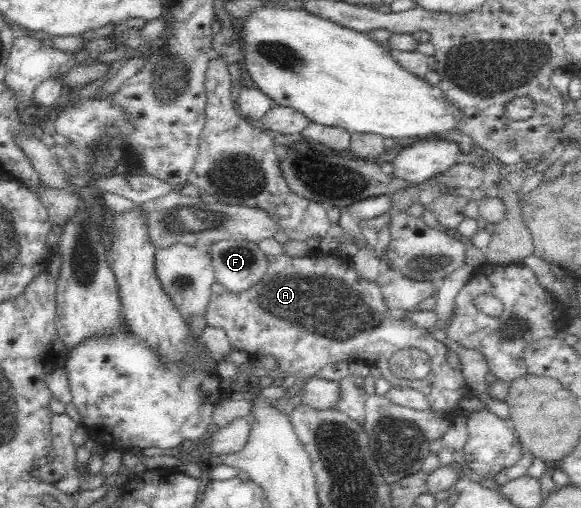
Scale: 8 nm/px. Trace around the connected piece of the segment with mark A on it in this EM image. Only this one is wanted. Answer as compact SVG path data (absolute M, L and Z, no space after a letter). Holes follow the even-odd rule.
M285 252L268 257L268 268L260 282L244 292L231 293L223 284L214 281L210 286L210 296L206 304L205 319L208 327L222 328L230 341L232 349L249 353L252 358L272 355L278 360L278 367L287 376L294 374L297 380L310 378L327 364L333 362L355 362L362 360L368 366L378 366L380 372L392 386L412 387L422 391L429 402L430 410L446 415L456 416L460 410L459 401L468 396L472 390L467 385L463 371L450 367L446 361L446 347L435 340L427 331L410 324L400 318L389 308L383 299L381 288L377 283L366 281L358 275L358 271L350 264L342 262L333 255L312 255L309 257L291 257ZM416 348L427 353L432 370L421 383L398 378L389 367L389 360L400 350Z

